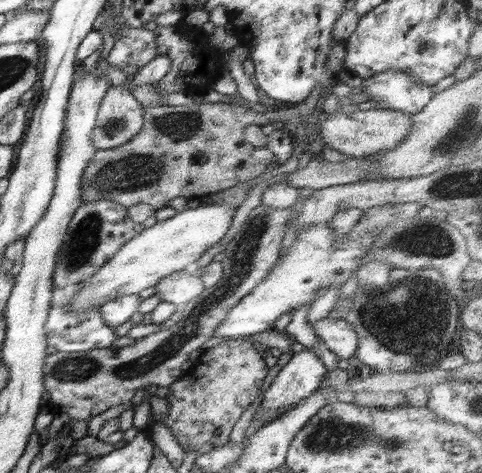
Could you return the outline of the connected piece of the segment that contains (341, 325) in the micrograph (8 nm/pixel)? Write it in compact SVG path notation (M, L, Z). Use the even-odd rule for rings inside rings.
M328 316L310 324L326 348L336 354L339 359L348 359L356 355L359 338L352 323L347 319Z

